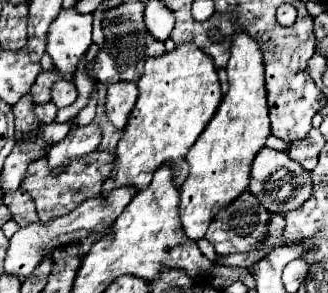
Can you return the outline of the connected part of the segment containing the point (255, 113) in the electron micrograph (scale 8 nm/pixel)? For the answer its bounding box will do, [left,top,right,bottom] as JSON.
[179,28,271,242]

